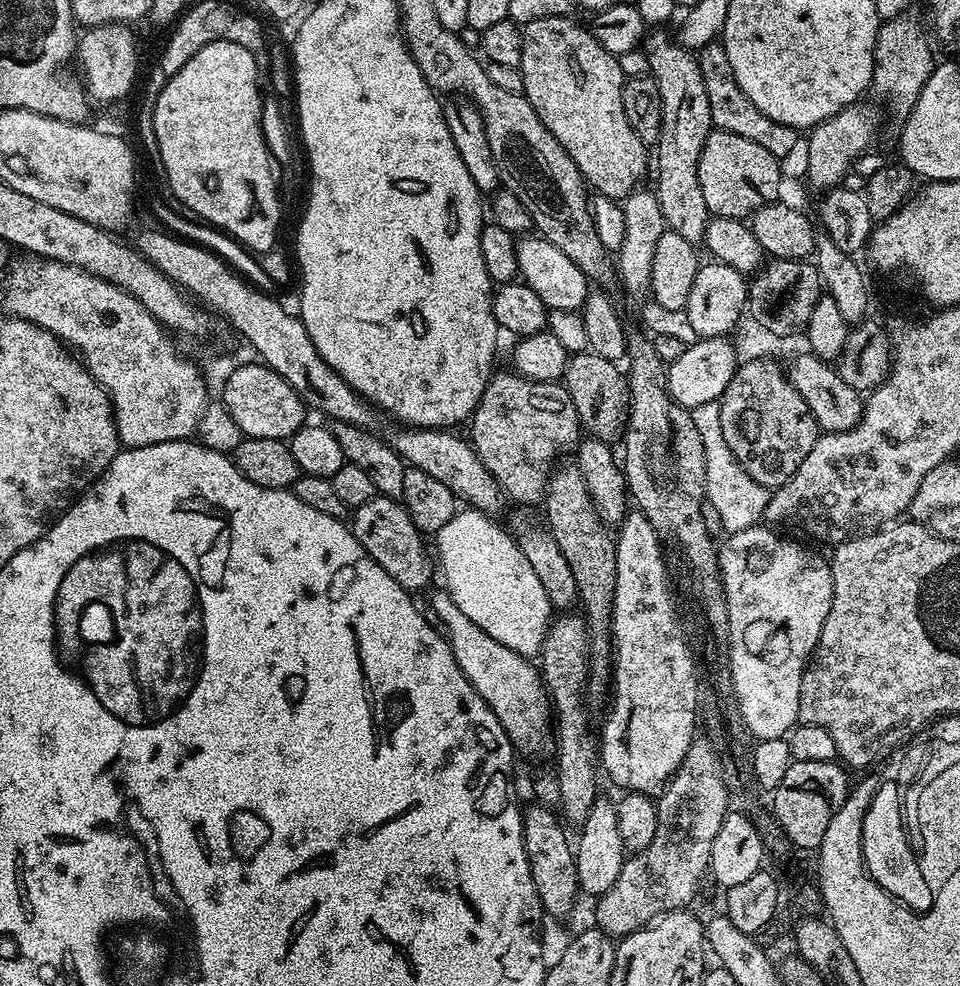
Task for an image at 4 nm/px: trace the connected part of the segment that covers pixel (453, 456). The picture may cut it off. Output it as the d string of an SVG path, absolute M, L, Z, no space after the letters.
M409 428L399 429L401 432L396 437L391 437L392 449L397 452L405 465L426 470L433 478L438 478L442 486L450 489L465 505L471 506L478 512L496 514L500 508L502 493L496 479L482 466L478 454L472 449L471 443L464 440L452 430L438 428Z

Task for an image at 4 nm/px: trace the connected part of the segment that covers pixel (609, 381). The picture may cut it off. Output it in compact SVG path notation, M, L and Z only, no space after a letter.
M586 351L568 357L568 364L562 377L562 383L568 390L568 399L580 416L580 423L588 428L593 437L604 440L610 446L615 445L626 431L626 413L628 411L628 382L618 364Z

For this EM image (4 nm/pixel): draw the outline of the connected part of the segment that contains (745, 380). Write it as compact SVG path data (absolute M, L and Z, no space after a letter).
M772 358L741 363L719 399L727 446L742 470L769 490L781 488L796 473L802 458L814 450L814 442L822 435L802 394L794 390L785 369L776 364Z

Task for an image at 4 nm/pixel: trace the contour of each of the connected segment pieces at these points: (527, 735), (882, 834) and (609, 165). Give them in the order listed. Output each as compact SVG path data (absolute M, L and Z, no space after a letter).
M440 590L433 594L432 608L436 611L435 619L437 621L440 619L444 623L443 631L446 633L448 644L452 647L456 664L464 671L476 693L488 703L493 715L498 718L502 730L506 730L513 749L524 756L540 756L543 752L551 753L554 748L554 709L539 667L529 657L510 650L510 646L502 646L502 642L494 642L494 638L490 638L490 634L486 634L482 626L470 622L470 618L466 618L466 614L458 610L458 606L447 591Z
M877 794L870 802L868 813L864 819L864 867L876 879L876 883L896 897L899 903L909 909L921 907L922 885L919 879L908 880L910 872L910 849L908 846L908 829L904 826L904 813L896 805L896 795Z
M567 15L544 16L523 25L518 71L524 83L523 96L534 106L542 126L554 134L574 166L578 166L589 189L597 188L599 195L620 202L641 187L640 179L650 172L650 152L634 134L634 126L626 122L626 110L622 110L625 78L620 61L599 44L588 28L575 24Z

